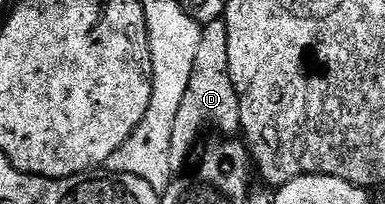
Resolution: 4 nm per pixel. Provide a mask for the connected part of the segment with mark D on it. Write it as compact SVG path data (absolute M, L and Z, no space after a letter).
M225 19L214 20L203 27L200 34L200 47L196 49L196 62L192 66L192 78L188 78L188 90L180 102L180 111L176 113L176 123L172 130L172 150L170 151L171 173L178 174L183 171L186 159L190 156L190 147L198 140L198 135L211 124L214 128L226 132L222 134L234 134L241 129L240 122L240 98L236 94L236 86L232 86L232 78L228 74L228 30Z

